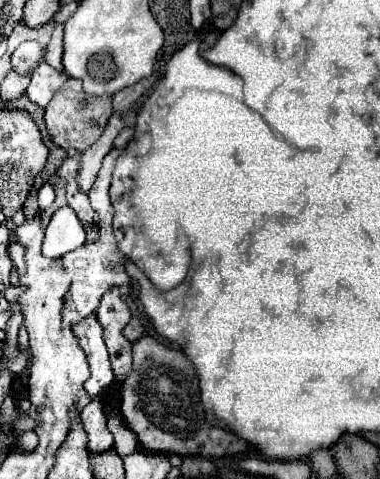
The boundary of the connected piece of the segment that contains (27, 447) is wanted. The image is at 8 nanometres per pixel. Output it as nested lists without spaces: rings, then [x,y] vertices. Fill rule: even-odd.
[[[25,431],[21,437],[17,437],[17,447],[23,451],[33,451],[37,447],[35,431]]]

